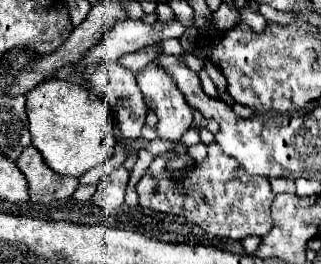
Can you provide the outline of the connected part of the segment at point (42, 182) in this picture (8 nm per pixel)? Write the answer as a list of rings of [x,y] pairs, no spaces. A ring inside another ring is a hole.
[[[32,145],[22,151],[22,155],[18,157],[16,165],[26,175],[30,201],[48,203],[48,201],[54,201],[54,199],[66,199],[78,187],[76,177],[64,177],[64,175],[54,173],[44,163],[42,155],[38,153],[38,149],[32,147]]]

